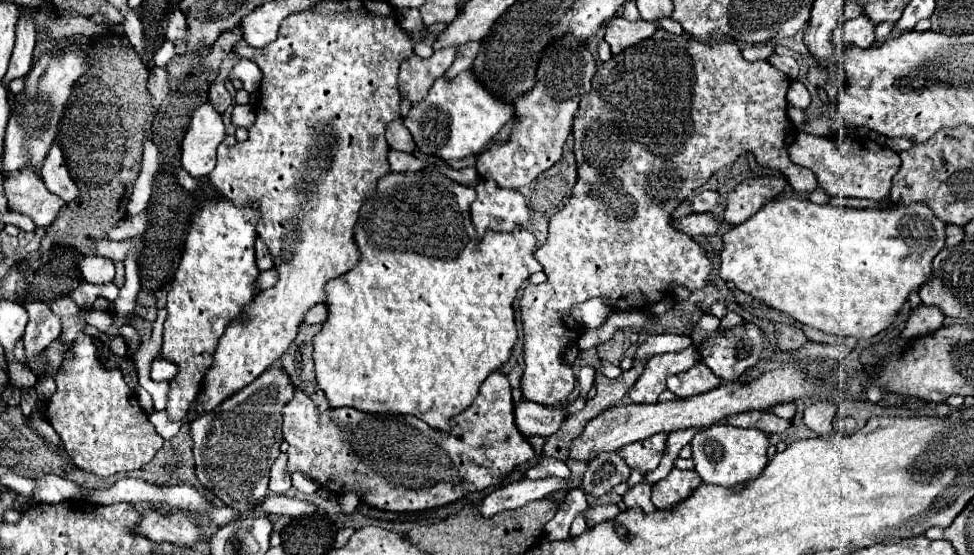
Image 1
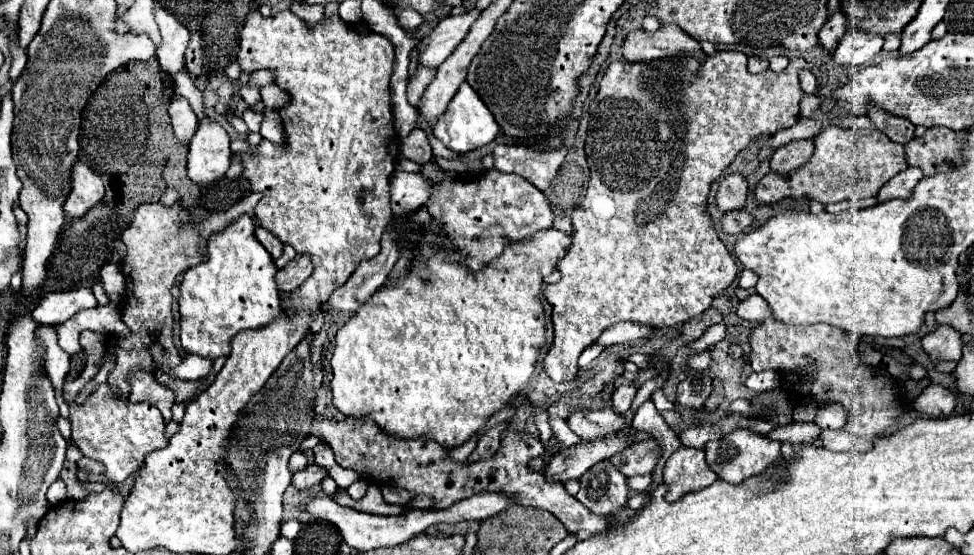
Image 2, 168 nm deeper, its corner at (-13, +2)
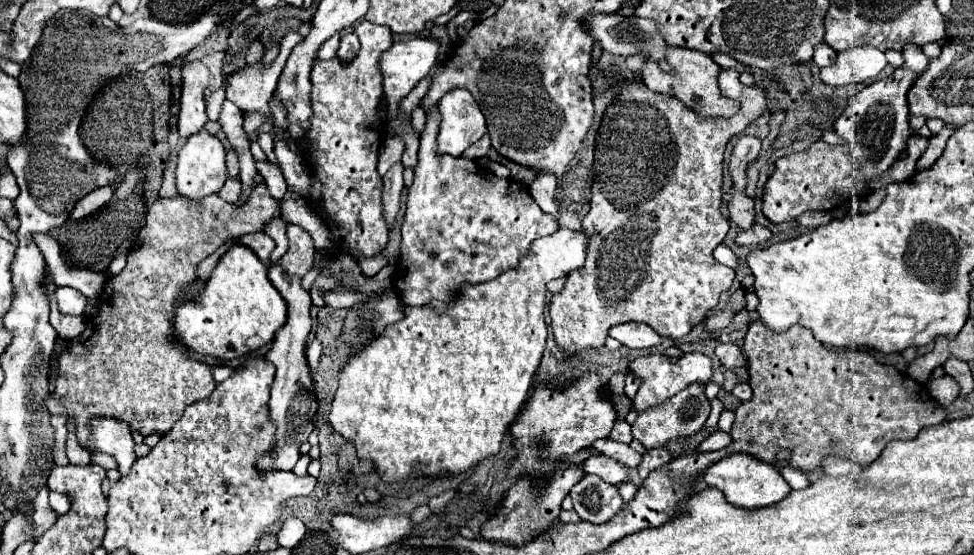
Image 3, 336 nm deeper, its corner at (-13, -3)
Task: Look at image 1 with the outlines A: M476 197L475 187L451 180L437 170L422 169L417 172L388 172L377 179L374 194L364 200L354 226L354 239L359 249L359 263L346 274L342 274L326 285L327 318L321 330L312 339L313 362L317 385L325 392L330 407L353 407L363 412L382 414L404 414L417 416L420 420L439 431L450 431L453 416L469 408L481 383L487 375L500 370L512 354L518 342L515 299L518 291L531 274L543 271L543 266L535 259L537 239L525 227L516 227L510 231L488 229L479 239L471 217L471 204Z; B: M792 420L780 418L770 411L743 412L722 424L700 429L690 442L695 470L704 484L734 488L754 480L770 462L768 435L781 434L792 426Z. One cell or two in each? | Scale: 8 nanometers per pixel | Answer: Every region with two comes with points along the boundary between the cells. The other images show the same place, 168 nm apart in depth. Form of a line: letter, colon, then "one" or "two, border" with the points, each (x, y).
A: one
B: two, border (723, 423), (729, 423), (738, 427), (757, 427), (767, 435)

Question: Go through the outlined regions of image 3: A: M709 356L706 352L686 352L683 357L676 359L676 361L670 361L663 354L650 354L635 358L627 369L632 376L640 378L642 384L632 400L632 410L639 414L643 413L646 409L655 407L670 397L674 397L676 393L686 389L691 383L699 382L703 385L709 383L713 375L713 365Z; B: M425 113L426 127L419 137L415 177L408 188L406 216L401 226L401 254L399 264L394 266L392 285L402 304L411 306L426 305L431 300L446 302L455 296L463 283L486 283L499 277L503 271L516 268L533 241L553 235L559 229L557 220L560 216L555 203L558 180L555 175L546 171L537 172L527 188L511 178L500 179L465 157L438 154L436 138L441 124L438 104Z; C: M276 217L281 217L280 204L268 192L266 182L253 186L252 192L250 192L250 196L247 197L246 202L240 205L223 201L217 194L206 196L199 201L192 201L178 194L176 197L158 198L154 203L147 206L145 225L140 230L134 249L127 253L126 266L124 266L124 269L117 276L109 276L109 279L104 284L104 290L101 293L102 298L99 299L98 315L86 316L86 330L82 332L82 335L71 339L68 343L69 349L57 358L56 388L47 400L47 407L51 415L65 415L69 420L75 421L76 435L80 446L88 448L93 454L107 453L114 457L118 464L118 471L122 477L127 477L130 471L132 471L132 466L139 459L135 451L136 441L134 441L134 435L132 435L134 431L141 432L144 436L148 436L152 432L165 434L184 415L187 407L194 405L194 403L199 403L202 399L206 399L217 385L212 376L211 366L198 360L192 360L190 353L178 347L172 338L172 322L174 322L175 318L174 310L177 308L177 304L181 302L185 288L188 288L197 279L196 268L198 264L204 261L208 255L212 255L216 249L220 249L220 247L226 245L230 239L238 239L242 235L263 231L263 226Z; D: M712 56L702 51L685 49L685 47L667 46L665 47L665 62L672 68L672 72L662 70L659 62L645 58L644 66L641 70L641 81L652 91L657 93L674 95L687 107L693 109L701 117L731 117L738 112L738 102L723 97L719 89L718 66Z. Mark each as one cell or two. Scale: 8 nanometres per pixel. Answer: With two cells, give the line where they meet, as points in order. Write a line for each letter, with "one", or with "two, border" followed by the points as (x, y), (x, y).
A: one
B: two, border (528, 188), (528, 192), (533, 200), (543, 210), (557, 219)
C: two, border (132, 432), (129, 424), (119, 418), (93, 415), (86, 423), (89, 431), (86, 447)
D: one

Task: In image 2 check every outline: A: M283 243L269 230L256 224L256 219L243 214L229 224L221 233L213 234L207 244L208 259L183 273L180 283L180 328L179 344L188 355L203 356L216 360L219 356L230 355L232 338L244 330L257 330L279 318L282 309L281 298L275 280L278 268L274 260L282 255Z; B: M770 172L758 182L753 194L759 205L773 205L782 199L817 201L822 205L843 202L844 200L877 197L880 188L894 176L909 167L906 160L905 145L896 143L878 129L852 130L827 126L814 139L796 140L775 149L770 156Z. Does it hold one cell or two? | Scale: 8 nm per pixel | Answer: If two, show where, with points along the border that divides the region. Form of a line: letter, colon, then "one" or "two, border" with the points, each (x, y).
A: two, border (256, 224), (253, 229), (254, 237), (274, 259)
B: two, border (813, 139), (812, 153), (801, 165), (785, 175), (770, 170)

